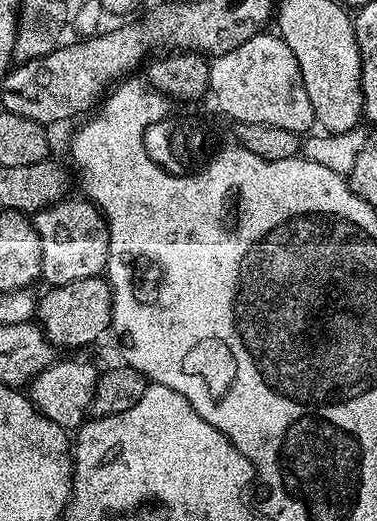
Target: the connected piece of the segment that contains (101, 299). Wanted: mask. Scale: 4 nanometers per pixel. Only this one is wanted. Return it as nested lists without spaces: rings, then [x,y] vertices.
[[[104,276],[79,279],[75,283],[66,285],[55,285],[48,292],[45,298],[43,296],[40,298],[36,316],[39,318],[41,328],[45,330],[45,338],[55,347],[61,348],[62,345],[65,349],[81,349],[84,345],[99,340],[105,332],[107,334],[110,332],[113,323],[113,303],[109,283]]]

